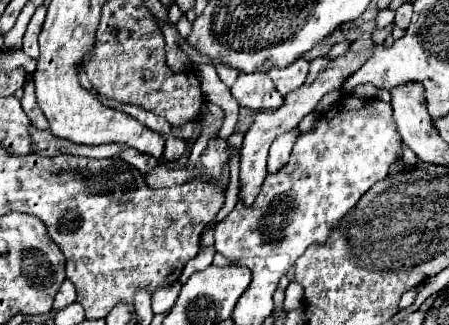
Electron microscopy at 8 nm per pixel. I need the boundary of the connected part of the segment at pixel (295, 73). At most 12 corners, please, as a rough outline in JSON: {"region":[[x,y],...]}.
{"region":[[300,57],[270,79],[282,95],[304,85],[310,63]]}

